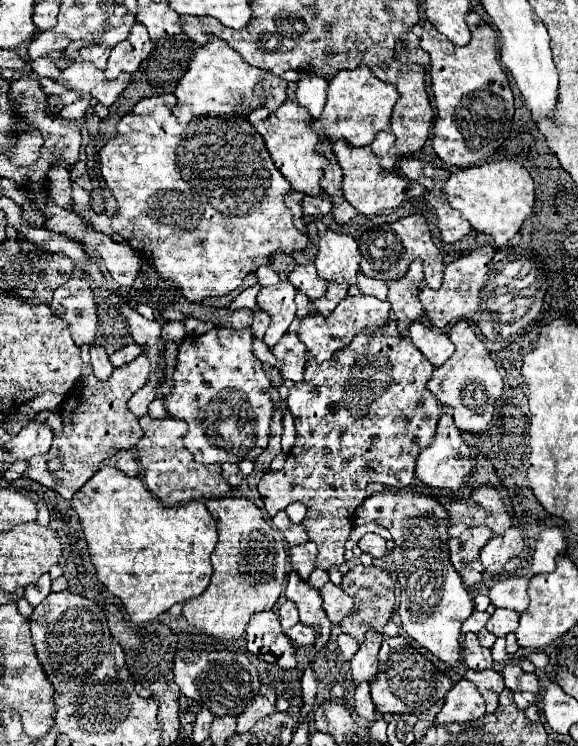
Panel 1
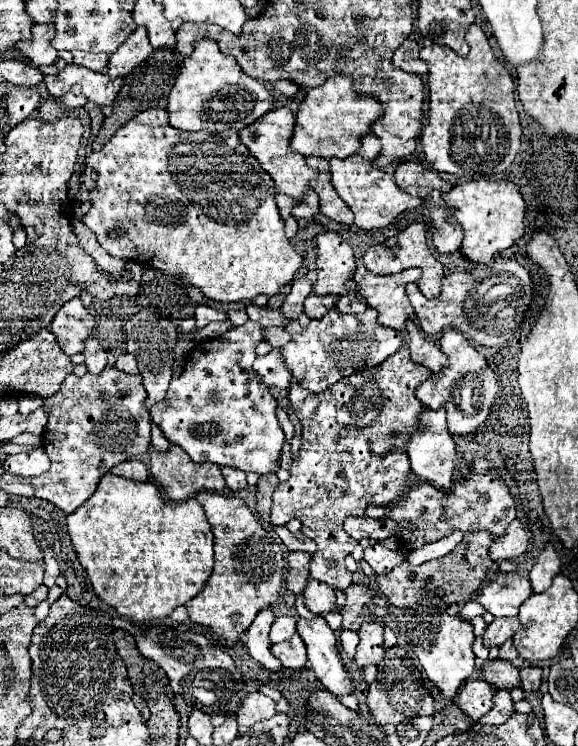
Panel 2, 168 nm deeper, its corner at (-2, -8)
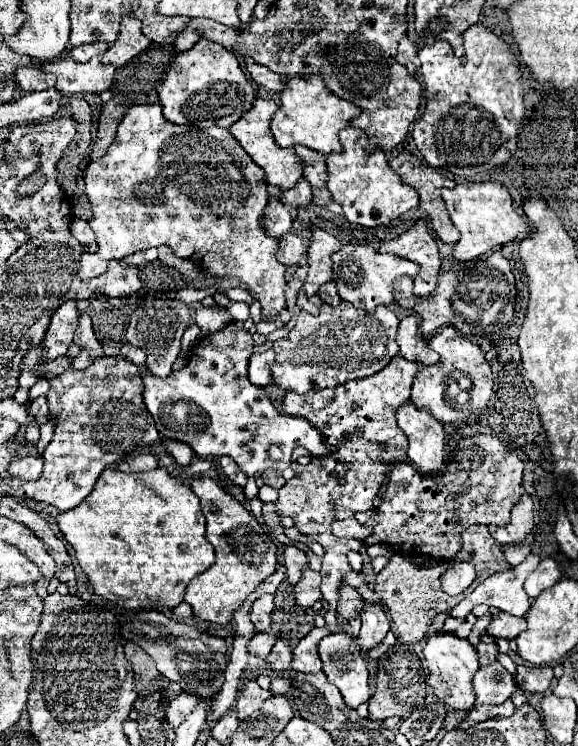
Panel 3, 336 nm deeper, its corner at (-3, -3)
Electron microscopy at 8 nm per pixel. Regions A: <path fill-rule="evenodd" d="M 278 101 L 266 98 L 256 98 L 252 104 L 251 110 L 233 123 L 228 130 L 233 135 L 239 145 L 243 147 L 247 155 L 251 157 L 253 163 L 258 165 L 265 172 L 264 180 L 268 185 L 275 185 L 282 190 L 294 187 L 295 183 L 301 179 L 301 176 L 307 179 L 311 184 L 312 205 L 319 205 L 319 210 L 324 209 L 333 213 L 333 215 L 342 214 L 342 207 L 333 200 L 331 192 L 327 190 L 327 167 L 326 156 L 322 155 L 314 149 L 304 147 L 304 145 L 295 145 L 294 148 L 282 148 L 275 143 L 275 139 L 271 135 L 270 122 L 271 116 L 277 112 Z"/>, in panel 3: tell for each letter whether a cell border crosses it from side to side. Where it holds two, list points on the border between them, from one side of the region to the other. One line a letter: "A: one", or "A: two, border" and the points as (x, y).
A: two, border (294, 148), (294, 153), (302, 167), (302, 175)

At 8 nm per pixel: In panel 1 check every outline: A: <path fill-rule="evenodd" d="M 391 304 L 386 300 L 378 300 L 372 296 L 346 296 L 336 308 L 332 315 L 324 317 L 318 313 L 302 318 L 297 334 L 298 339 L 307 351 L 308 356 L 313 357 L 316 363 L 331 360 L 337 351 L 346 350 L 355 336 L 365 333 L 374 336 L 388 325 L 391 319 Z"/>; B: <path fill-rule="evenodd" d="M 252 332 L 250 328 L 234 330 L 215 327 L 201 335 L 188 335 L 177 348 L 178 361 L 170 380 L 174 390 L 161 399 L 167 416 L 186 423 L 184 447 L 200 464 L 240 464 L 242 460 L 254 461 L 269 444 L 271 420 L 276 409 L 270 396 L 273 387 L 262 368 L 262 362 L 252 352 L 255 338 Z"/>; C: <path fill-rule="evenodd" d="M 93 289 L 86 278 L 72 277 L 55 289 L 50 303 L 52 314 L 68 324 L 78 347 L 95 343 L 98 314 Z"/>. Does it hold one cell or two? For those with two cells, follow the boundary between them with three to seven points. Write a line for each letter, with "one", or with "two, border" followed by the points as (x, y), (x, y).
A: one
B: one
C: one

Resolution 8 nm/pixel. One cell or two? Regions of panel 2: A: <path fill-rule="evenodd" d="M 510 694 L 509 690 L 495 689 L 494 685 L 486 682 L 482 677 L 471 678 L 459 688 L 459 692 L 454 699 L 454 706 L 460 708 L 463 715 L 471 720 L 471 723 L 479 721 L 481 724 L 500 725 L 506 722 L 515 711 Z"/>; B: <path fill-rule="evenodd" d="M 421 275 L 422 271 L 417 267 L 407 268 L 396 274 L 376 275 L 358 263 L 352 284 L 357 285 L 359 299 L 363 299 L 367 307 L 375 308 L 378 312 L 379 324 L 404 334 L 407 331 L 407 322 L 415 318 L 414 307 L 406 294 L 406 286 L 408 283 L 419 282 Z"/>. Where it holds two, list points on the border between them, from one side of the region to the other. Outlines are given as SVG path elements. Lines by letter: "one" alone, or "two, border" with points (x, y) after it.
A: two, border (495, 689), (492, 694), (491, 707), (478, 720)
B: one

